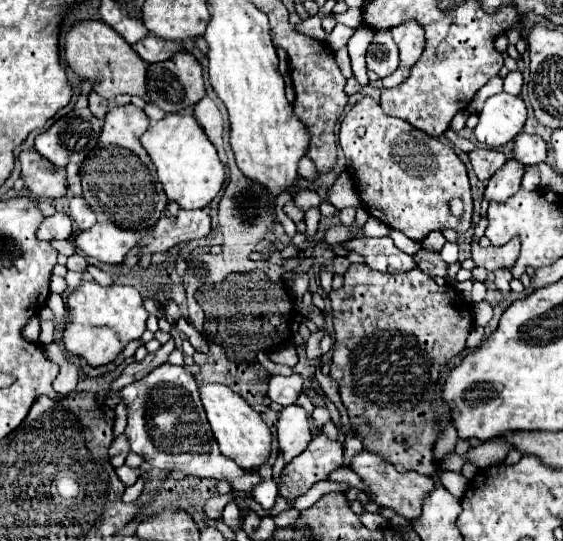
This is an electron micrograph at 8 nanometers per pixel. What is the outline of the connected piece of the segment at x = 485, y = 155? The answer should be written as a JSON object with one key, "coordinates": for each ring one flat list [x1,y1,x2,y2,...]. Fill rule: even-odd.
{"coordinates":[[476,146,472,152,468,152,468,158,472,162,478,180,488,180,498,168,506,164,506,156,500,150,484,146]]}

